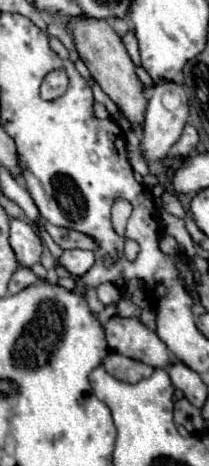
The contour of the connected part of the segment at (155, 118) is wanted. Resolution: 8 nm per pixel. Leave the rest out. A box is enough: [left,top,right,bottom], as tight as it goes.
[140,82,188,162]

